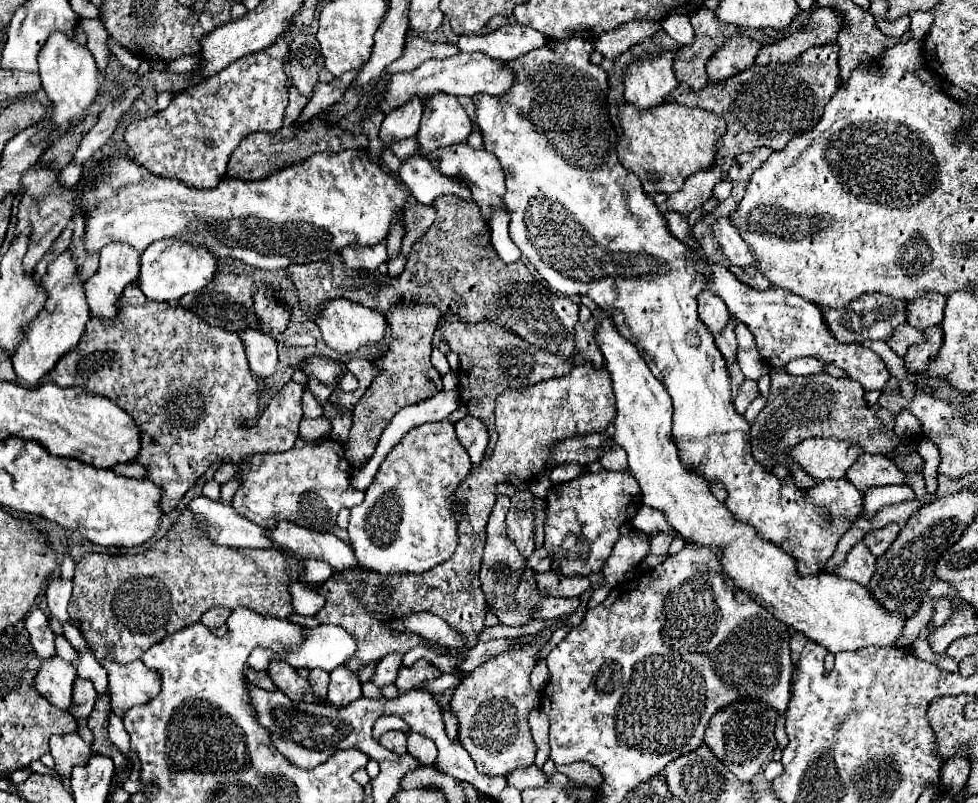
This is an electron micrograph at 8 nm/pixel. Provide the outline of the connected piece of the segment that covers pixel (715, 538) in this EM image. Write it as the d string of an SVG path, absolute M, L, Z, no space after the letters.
M589 297L581 299L597 319L595 339L605 357L605 369L611 375L617 399L617 417L613 421L613 439L629 455L629 467L641 485L643 503L665 511L669 523L685 539L697 545L723 547L721 565L735 579L737 587L757 599L785 625L801 631L811 641L827 647L831 653L857 651L861 647L903 647L903 627L907 617L899 611L885 609L865 585L819 573L809 577L795 575L795 559L769 541L757 537L753 527L733 521L731 513L709 491L707 483L691 473L681 461L671 439L673 407L663 383L651 375L651 369L639 349L619 335L613 319Z

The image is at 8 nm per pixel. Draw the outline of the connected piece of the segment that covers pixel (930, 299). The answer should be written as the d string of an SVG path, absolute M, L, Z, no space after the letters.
M941 293L923 295L921 299L909 301L907 323L913 325L913 327L919 329L919 331L925 331L927 327L941 325L945 301L947 301L947 295L941 295Z

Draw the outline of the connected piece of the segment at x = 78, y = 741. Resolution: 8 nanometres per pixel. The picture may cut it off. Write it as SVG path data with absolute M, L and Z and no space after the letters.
M79 733L69 735L53 735L49 741L51 755L55 759L55 771L61 777L71 777L71 769L77 763L87 763L91 757L91 747L81 739Z

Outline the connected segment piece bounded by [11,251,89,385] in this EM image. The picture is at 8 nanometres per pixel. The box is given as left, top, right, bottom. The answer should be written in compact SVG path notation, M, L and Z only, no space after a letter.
M65 251L61 253L47 269L45 277L41 279L41 287L47 291L47 301L45 307L39 311L37 319L29 323L27 337L17 349L17 355L13 355L13 369L17 377L29 385L41 383L41 379L57 365L57 361L73 351L77 347L85 325L89 321L89 307L85 303L85 293L83 293L83 283L77 279L77 269L71 259L71 253Z

